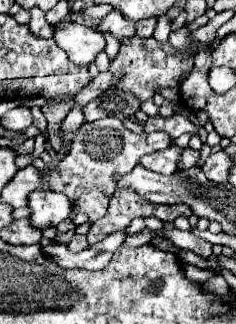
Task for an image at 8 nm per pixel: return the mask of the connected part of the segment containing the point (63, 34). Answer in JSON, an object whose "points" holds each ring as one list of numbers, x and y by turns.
{"points":[[67,24,55,26,53,38,69,56,75,66,89,66,95,62,97,54,105,50,105,38,101,32,95,32,83,24]]}

